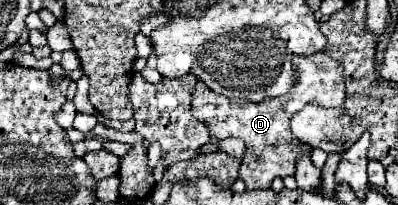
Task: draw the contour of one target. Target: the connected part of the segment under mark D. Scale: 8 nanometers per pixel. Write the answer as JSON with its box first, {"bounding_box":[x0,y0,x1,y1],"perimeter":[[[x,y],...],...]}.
{"bounding_box":[192,51,346,189],"perimeter":[[[324,51],[312,55],[312,59],[300,59],[298,75],[294,87],[280,97],[266,99],[262,103],[250,103],[242,99],[228,99],[224,95],[214,93],[206,87],[204,81],[196,83],[194,89],[194,105],[192,113],[196,119],[210,125],[210,133],[216,139],[226,137],[240,137],[246,143],[244,163],[240,167],[240,179],[246,183],[246,189],[268,189],[274,177],[294,175],[296,151],[290,147],[292,131],[290,131],[290,117],[298,113],[304,105],[324,105],[324,107],[340,107],[346,99],[344,93],[344,79],[342,79],[342,65],[340,61],[328,57]]]}

